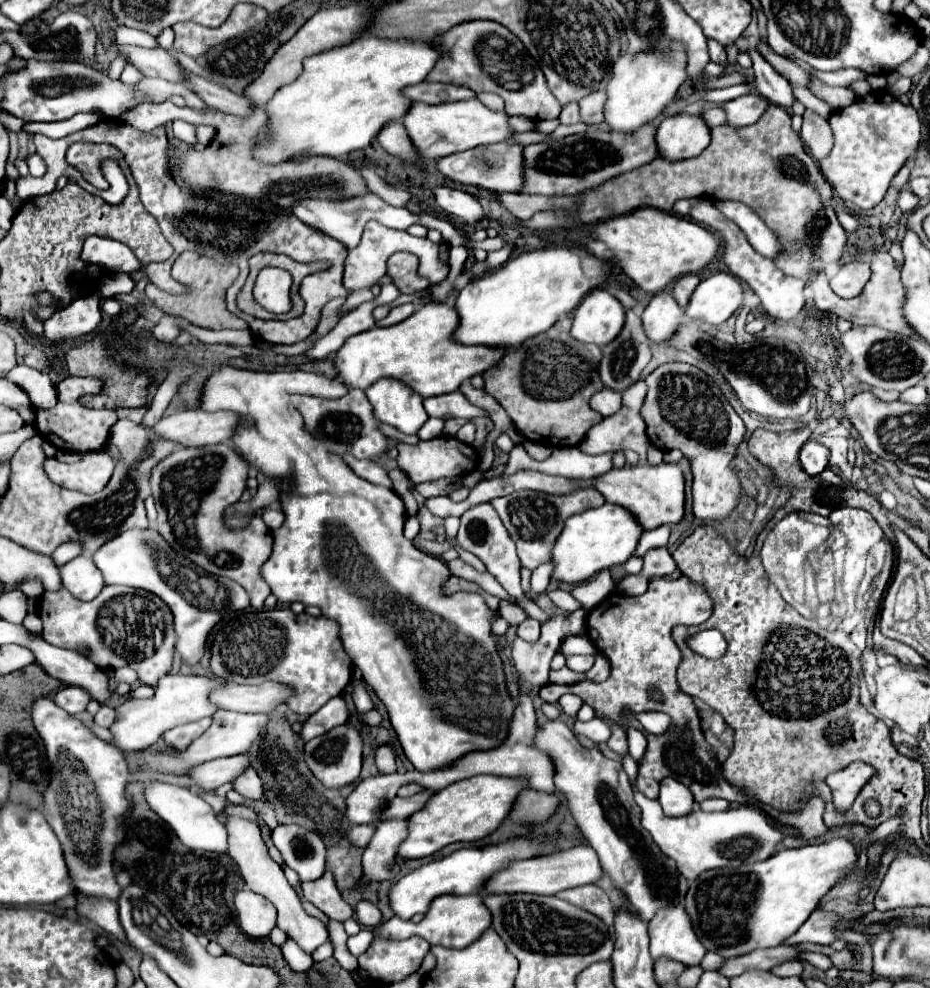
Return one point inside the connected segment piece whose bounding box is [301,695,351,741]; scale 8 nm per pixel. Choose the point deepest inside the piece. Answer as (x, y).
(336, 712)

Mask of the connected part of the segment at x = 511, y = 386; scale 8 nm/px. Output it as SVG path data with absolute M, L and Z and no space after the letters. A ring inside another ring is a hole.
M559 319L549 331L523 341L499 365L483 373L487 393L503 405L525 439L539 441L551 449L579 445L587 429L601 421L601 415L587 405L593 395L593 389L587 389L589 381L593 381L593 371L587 373L587 365L599 365L601 349L575 341L569 329L571 319Z

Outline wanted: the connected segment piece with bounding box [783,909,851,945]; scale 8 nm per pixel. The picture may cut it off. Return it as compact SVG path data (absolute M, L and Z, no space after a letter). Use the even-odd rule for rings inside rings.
M817 909L815 913L811 913L811 917L791 935L787 937L787 941L783 941L785 945L801 945L801 943L819 943L819 945L831 945L835 941L835 933L833 929L841 927L841 929L851 929L849 921L839 921L839 917L835 913L827 913Z

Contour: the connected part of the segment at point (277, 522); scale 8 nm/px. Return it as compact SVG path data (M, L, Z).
M265 509L265 511L261 511L261 517L263 517L263 521L269 525L269 529L281 527L281 523L283 523L283 519L285 519L285 515L283 515L281 509Z

